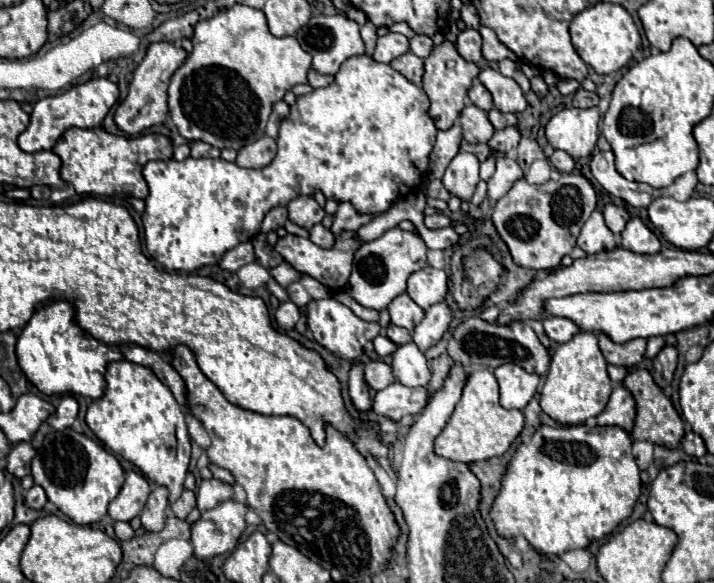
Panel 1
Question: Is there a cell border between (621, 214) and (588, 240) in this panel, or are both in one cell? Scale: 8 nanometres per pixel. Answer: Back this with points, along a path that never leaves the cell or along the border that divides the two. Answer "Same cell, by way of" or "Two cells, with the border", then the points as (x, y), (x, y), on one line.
Two cells, with the border (600, 207), (608, 229), (618, 239)

